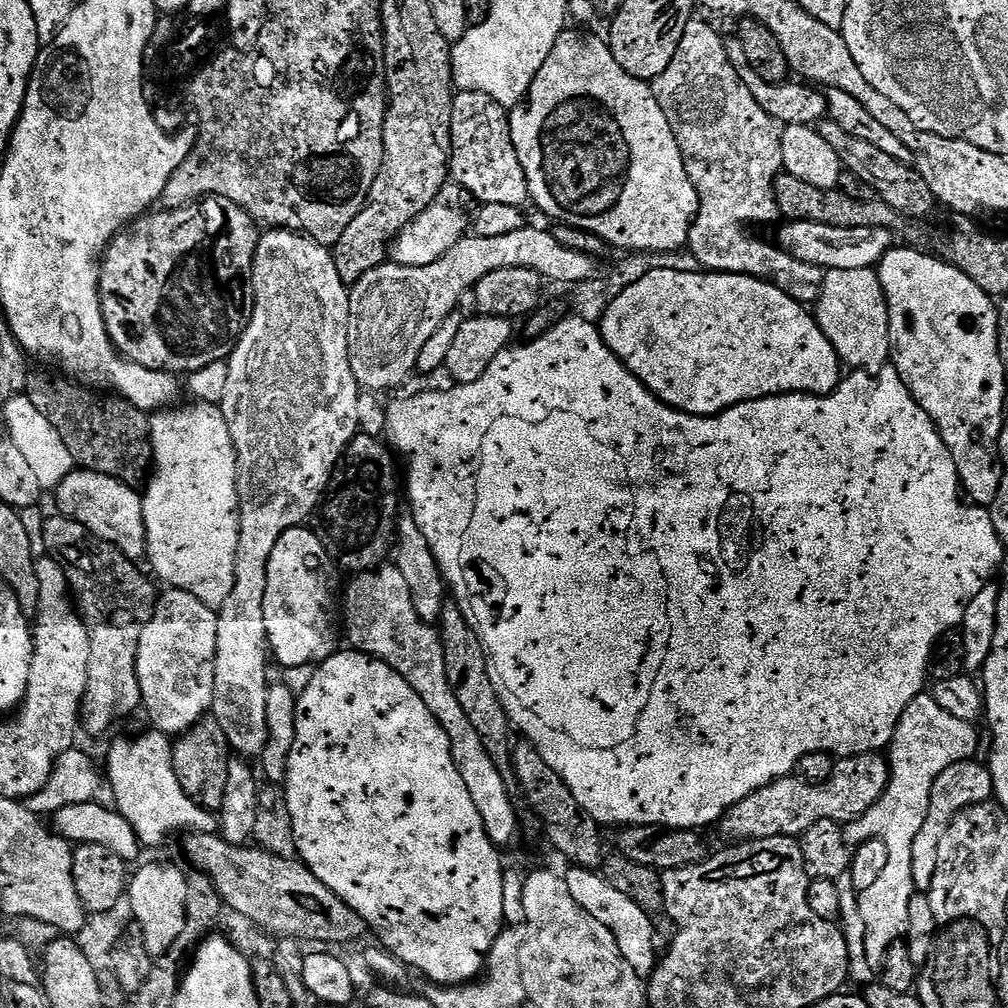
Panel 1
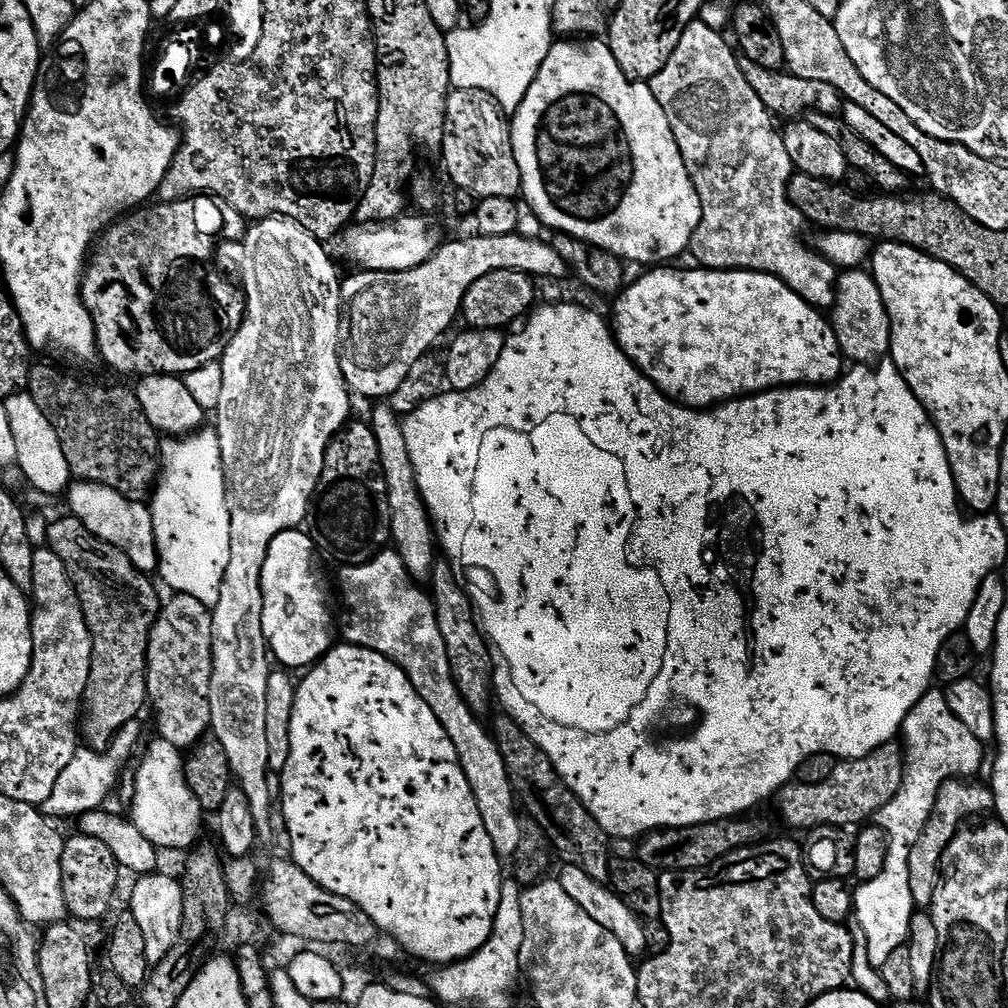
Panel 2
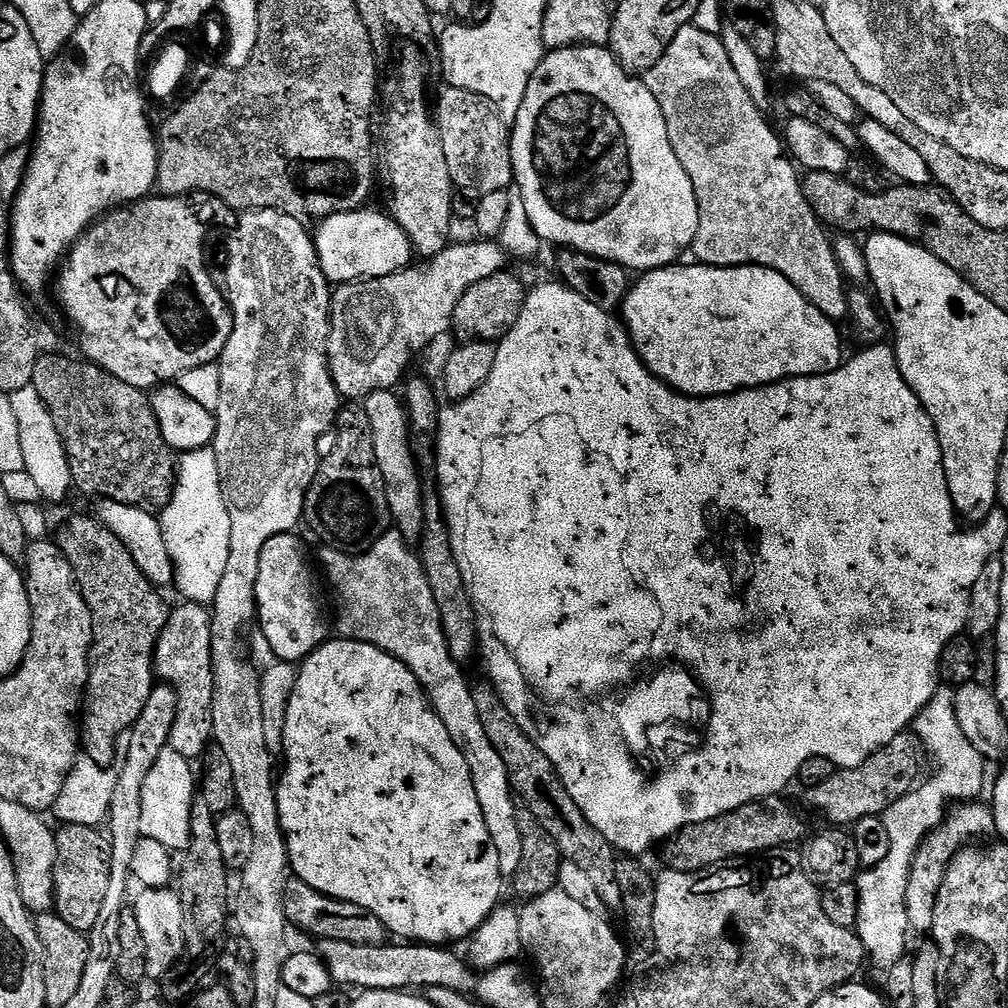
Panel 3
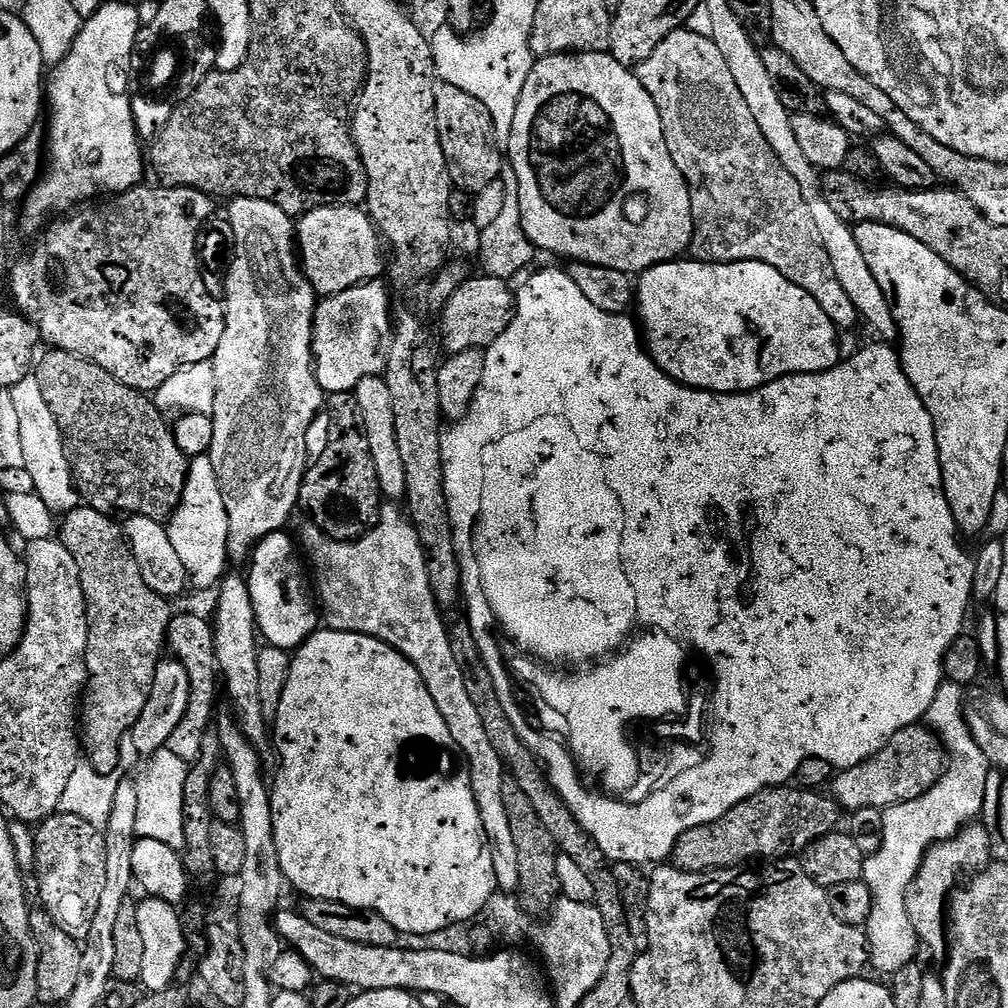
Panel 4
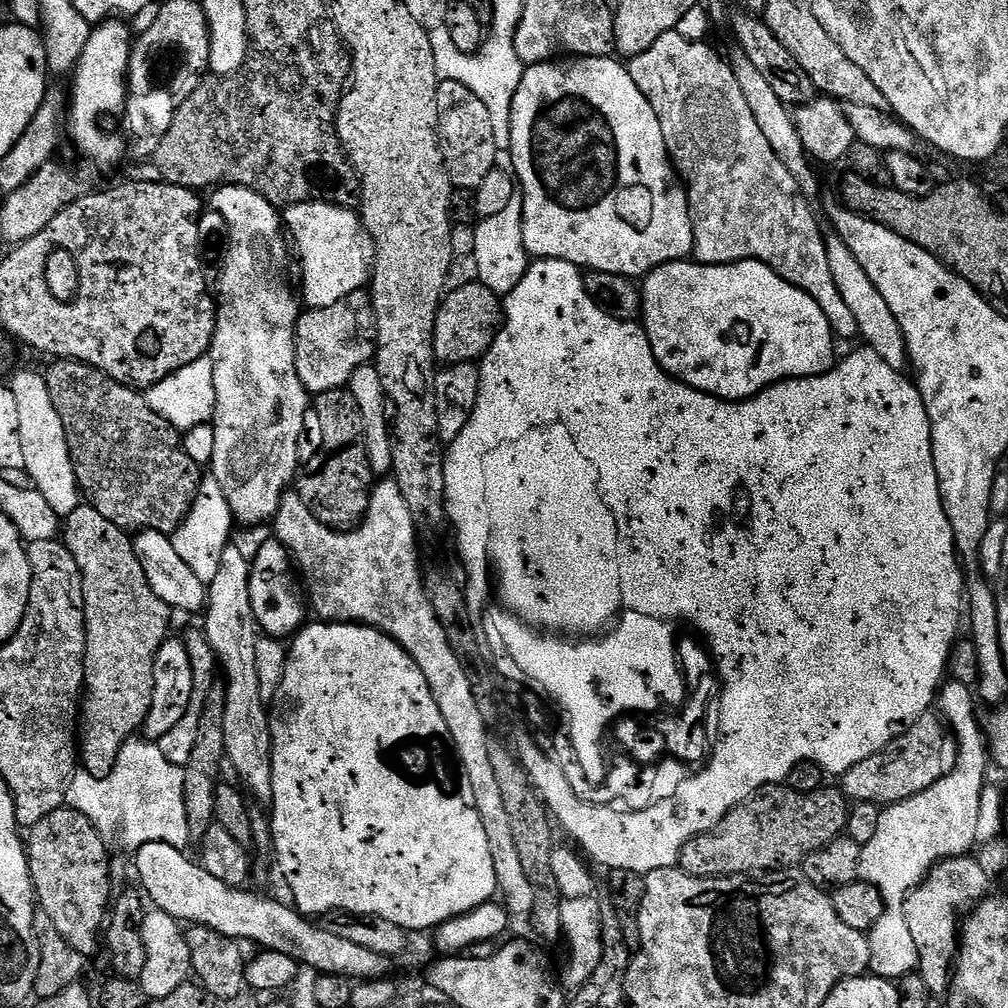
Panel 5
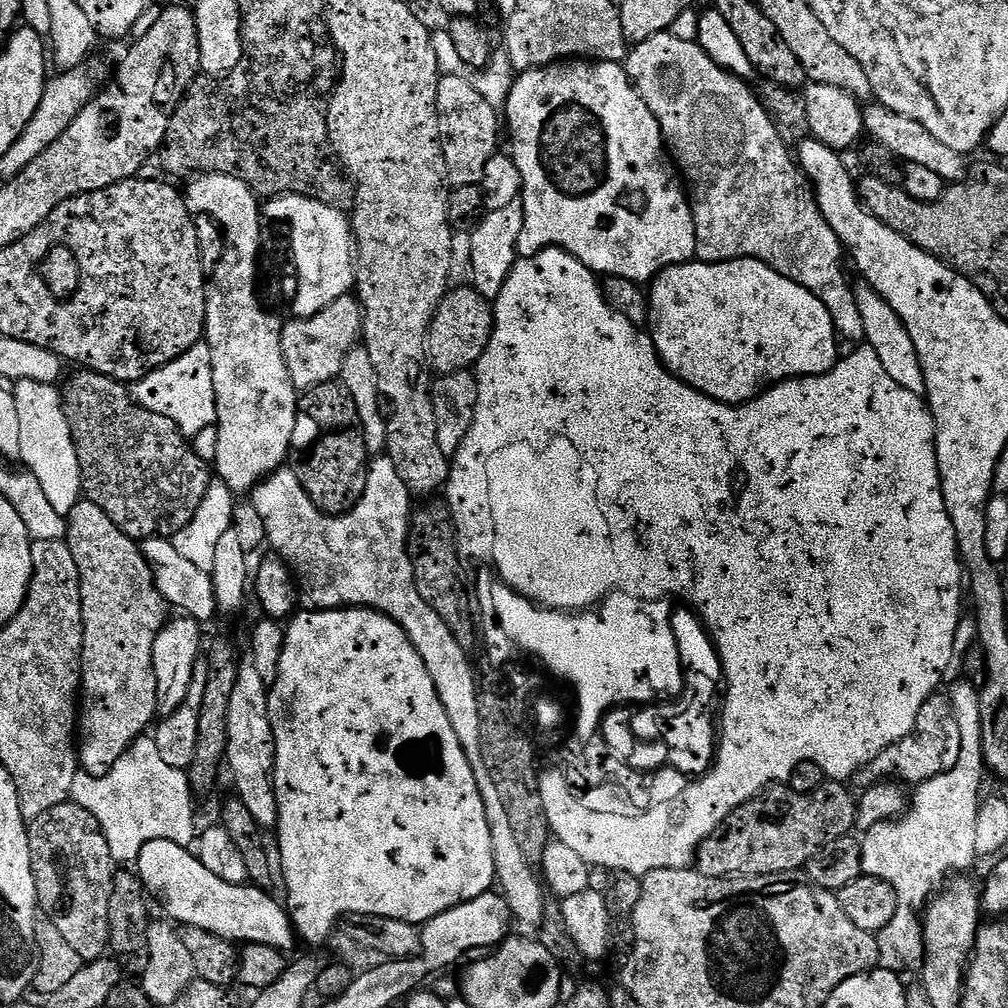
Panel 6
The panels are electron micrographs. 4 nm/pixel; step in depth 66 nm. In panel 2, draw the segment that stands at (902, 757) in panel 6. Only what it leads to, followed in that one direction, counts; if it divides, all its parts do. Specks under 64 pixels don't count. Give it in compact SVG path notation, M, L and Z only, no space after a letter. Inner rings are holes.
M899 743L884 744L878 750L866 754L866 758L837 763L834 774L826 782L801 784L789 782L780 789L780 812L792 828L844 828L848 824L863 825L871 818L879 817L882 809L898 794L904 778L902 748Z

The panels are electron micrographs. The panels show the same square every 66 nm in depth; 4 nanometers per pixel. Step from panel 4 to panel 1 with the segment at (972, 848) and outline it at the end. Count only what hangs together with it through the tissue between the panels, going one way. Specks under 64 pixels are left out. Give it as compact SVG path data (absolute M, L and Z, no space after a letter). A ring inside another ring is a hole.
M979 759L963 760L954 766L946 766L942 774L934 782L930 790L930 806L926 814L926 822L922 822L922 830L915 835L911 861L913 863L913 878L917 889L927 890L934 882L934 870L938 866L938 846L942 842L942 834L950 826L950 822L962 810L975 804L987 804L993 799L992 775L987 763Z

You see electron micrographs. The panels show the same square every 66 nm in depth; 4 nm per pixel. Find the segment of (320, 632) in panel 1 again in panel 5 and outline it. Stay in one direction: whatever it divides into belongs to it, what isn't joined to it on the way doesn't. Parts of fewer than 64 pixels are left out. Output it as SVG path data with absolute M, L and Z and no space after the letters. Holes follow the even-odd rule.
M269 538L269 540L257 550L256 557L254 555L251 557L250 563L252 565L252 573L250 574L250 602L254 606L256 622L260 626L261 633L277 638L291 638L295 636L301 628L305 627L306 619L304 620L304 608L306 612L306 604L302 599L302 592L298 587L297 577L294 575L294 561L292 557L288 555L288 552L282 547L279 540Z

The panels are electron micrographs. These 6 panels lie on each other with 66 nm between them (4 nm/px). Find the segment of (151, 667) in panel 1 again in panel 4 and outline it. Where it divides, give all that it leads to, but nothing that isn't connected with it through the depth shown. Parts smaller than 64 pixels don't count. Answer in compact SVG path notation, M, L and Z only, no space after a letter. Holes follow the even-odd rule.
M184 612L173 615L168 627L166 648L182 666L186 666L186 674L190 680L190 702L186 706L186 715L182 722L170 734L170 742L166 746L170 754L178 754L182 762L192 765L198 758L202 748L202 738L213 725L212 711L216 708L216 688L218 692L218 669L216 666L216 634L211 623L208 624L196 612Z

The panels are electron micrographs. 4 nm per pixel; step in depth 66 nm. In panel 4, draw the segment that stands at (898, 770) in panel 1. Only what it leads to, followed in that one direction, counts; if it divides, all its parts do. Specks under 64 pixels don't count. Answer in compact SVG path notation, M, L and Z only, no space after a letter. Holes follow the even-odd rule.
M941 682L934 702L926 717L927 727L939 736L948 757L942 778L926 794L910 802L896 804L883 809L884 837L882 846L873 856L864 861L864 885L868 887L870 907L866 935L868 938L868 959L871 967L892 977L902 966L917 959L918 941L914 926L904 909L906 890L922 866L922 858L929 848L938 842L950 839L965 824L973 823L983 810L986 791L986 776L989 764L964 716L966 693L959 684Z

